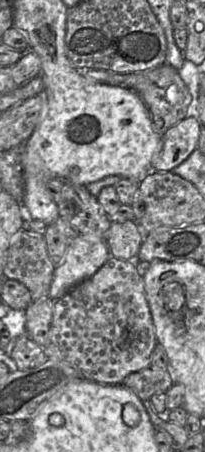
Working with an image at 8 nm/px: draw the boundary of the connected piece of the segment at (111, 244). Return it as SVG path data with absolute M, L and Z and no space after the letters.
M134 221L112 223L107 232L107 245L111 257L129 260L137 256L142 235Z

